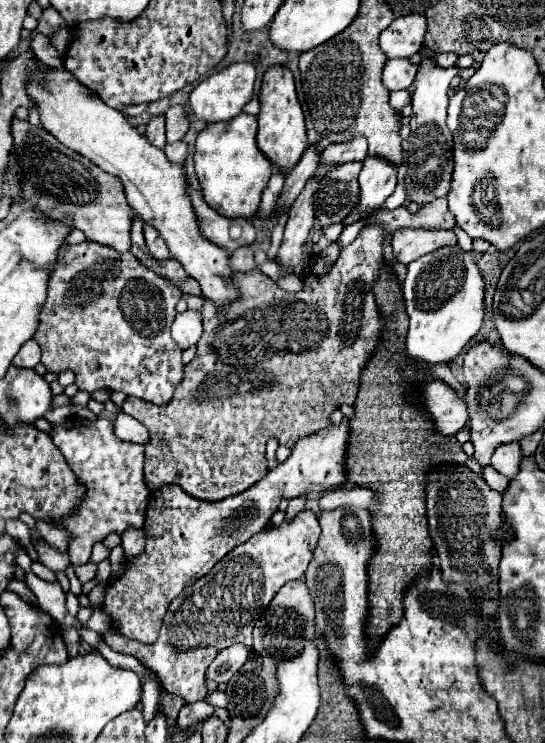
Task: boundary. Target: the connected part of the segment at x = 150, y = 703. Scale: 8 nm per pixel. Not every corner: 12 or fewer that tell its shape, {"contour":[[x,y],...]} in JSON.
{"contour":[[148,681],[142,693],[142,713],[150,721],[156,713],[158,689]]}

